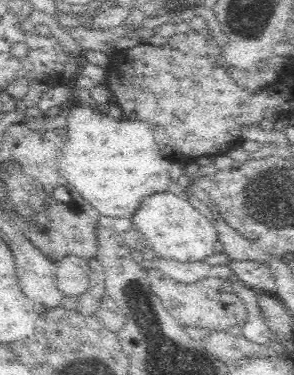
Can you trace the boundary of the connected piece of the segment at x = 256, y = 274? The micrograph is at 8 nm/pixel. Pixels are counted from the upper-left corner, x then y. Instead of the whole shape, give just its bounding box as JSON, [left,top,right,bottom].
[228,260,276,293]

